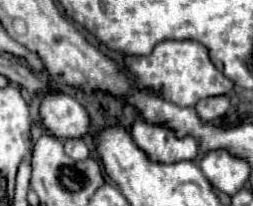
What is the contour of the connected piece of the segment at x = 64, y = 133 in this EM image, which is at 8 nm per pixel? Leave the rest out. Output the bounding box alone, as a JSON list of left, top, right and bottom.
[39,90,91,138]

